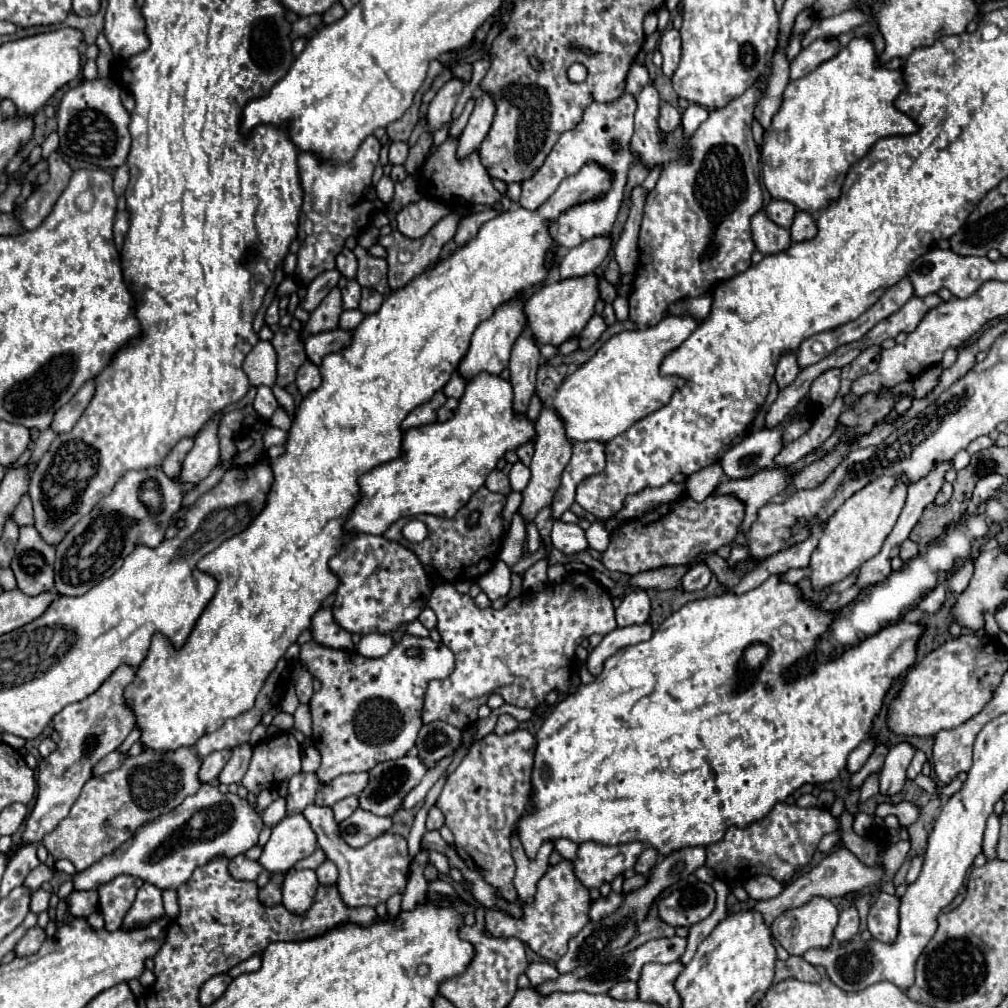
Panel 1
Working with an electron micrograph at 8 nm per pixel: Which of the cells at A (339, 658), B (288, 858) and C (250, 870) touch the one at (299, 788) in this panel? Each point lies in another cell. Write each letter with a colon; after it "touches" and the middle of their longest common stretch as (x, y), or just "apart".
A: touches (317, 778)
B: touches (294, 814)
C: apart

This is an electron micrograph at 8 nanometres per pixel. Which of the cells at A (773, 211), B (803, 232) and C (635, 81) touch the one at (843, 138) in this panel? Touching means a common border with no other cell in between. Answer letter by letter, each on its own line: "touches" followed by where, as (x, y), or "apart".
A: touches (788, 202)
B: touches (804, 211)
C: apart

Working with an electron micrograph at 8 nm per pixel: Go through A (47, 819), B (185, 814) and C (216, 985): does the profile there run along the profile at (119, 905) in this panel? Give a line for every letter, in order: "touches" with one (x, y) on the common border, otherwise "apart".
A: apart
B: touches (121, 874)
C: apart

